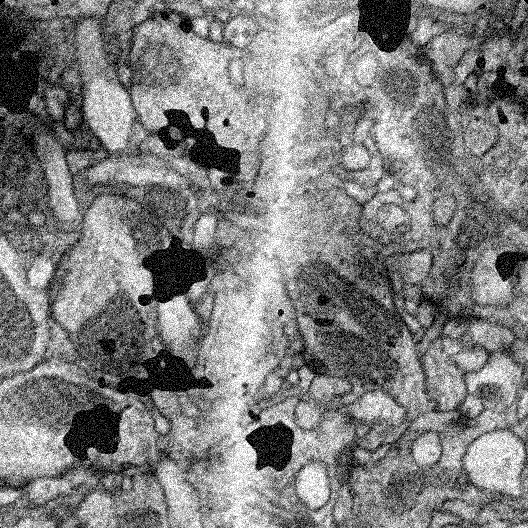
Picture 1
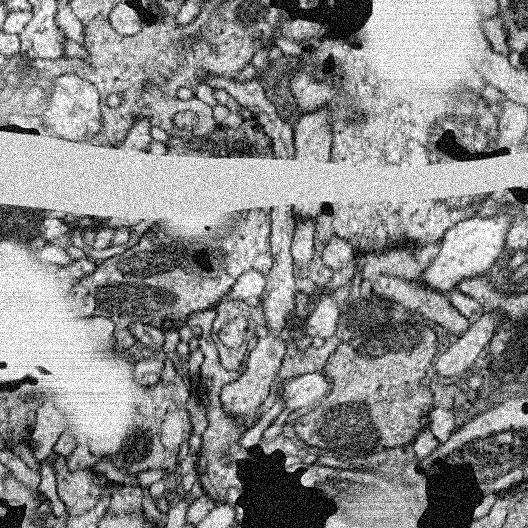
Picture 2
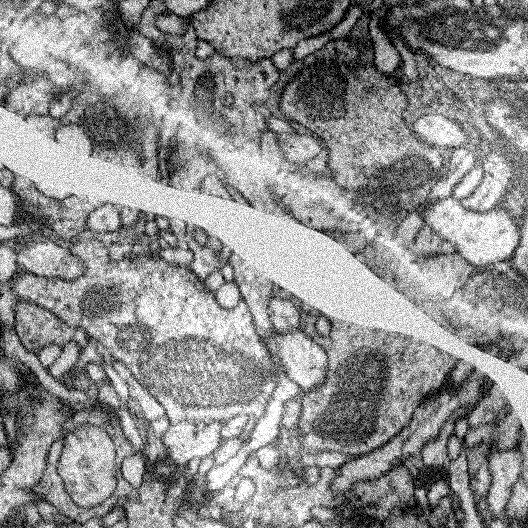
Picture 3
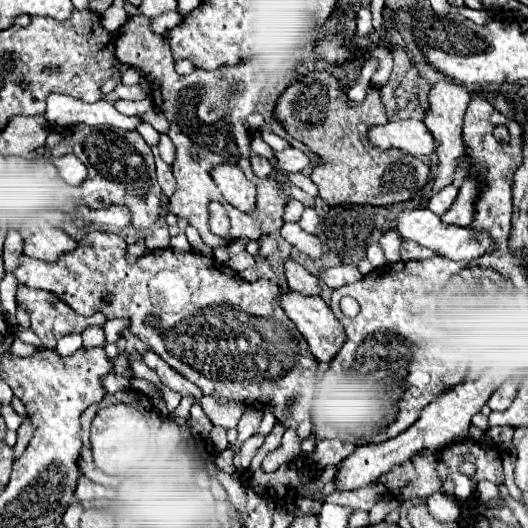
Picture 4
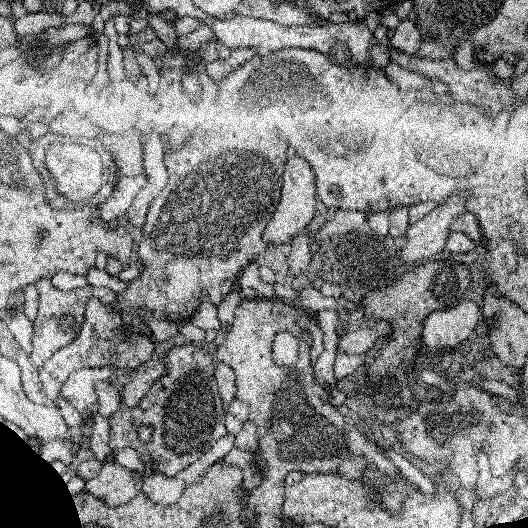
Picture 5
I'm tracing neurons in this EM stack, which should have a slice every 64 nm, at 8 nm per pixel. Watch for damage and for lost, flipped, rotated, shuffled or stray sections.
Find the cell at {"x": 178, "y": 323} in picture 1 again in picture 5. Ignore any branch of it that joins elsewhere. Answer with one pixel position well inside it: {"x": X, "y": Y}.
{"x": 364, "y": 338}

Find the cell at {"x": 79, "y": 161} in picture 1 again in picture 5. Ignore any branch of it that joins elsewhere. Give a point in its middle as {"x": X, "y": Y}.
{"x": 456, "y": 242}

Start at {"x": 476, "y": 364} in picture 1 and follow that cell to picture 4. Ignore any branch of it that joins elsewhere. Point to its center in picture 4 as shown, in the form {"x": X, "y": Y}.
{"x": 93, "y": 336}

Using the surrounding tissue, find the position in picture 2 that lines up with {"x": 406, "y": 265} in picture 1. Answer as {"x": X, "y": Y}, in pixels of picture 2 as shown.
{"x": 149, "y": 149}

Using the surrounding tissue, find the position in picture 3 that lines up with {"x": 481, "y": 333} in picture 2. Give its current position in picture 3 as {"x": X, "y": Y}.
{"x": 478, "y": 151}

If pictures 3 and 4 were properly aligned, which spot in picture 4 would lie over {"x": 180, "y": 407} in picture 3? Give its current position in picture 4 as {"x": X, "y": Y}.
{"x": 209, "y": 377}

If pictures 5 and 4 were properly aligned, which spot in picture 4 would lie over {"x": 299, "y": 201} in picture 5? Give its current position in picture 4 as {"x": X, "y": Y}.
{"x": 312, "y": 312}

